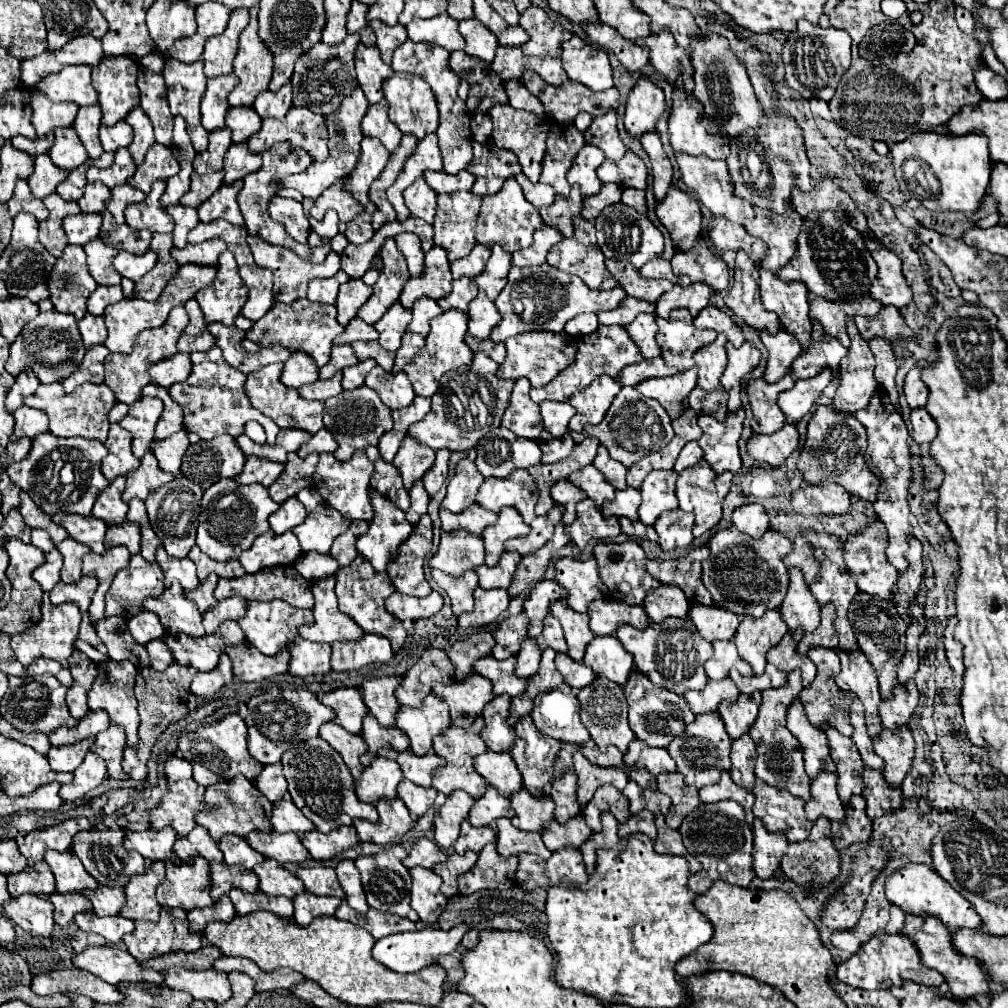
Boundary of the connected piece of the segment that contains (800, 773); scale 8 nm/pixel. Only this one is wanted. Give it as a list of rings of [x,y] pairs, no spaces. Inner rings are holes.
[[[794,669],[794,671],[788,673],[786,685],[776,687],[776,689],[766,689],[762,693],[760,713],[758,713],[756,721],[752,723],[748,735],[754,739],[756,751],[758,751],[756,777],[768,781],[768,785],[780,785],[780,787],[788,789],[792,795],[808,801],[808,797],[810,797],[810,777],[804,771],[804,755],[802,755],[802,749],[800,749],[798,741],[786,729],[786,709],[788,709],[790,701],[798,697],[800,689],[802,689],[800,669]]]

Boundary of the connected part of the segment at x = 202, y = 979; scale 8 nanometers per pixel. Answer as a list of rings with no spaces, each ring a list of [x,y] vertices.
[[[172,967],[162,971],[164,983],[172,989],[180,989],[190,993],[194,999],[208,999],[214,1003],[228,1001],[232,997],[232,989],[228,985],[228,977],[224,971],[216,969],[184,969],[184,967]]]

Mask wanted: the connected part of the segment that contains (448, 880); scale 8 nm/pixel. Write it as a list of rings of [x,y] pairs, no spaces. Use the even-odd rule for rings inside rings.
[[[466,851],[464,855],[458,855],[458,853],[450,853],[448,855],[448,859],[446,861],[442,861],[442,863],[438,863],[436,867],[434,867],[434,871],[442,877],[442,887],[440,887],[440,893],[444,895],[444,897],[454,897],[456,893],[458,893],[458,889],[456,889],[456,879],[458,879],[458,875],[460,873],[466,873],[468,869],[472,869],[472,865],[476,863],[476,853],[472,853],[472,851]]]

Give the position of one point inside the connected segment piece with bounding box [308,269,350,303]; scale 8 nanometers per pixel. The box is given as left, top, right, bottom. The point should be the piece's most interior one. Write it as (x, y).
(324, 290)

